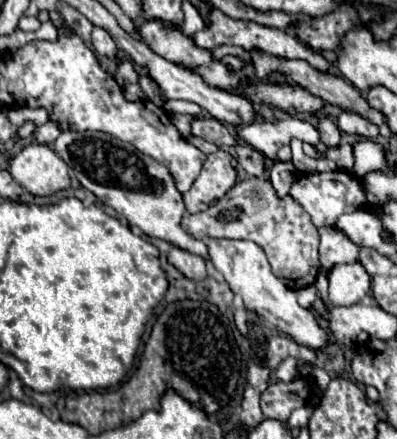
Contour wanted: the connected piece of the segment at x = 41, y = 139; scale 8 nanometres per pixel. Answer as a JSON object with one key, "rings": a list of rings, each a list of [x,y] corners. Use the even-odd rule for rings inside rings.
{"rings":[[[48,121],[46,125],[40,125],[40,127],[36,127],[32,135],[34,135],[34,139],[36,139],[38,143],[50,145],[50,143],[54,143],[54,141],[56,141],[56,137],[60,135],[60,129],[58,129],[58,125],[56,125],[56,123]]]}

